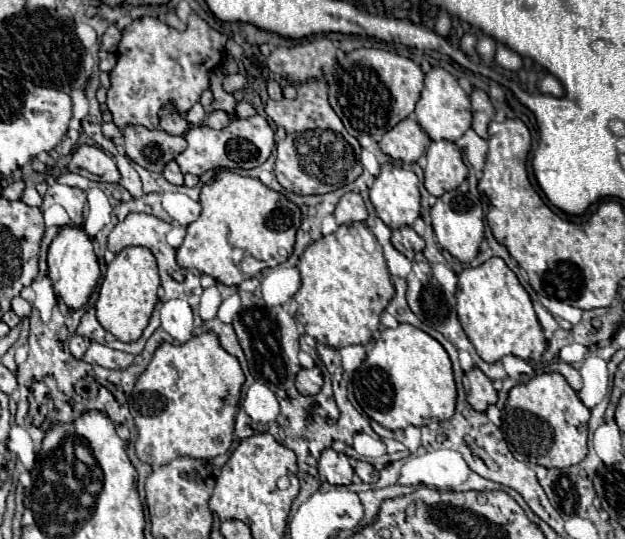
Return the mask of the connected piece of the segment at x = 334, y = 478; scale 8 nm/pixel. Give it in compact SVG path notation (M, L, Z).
M325 449L319 459L319 477L331 485L351 485L353 467L345 453Z

